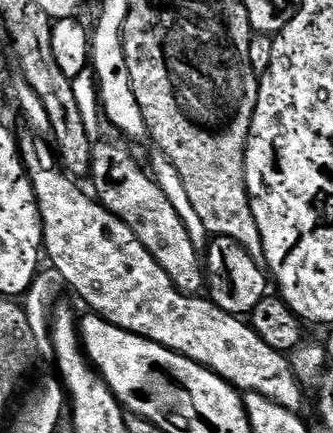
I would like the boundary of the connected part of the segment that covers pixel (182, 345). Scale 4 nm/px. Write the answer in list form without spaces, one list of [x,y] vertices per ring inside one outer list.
[[[31,133],[26,134],[18,136],[19,153],[23,156],[23,167],[27,170],[29,181],[33,185],[33,193],[41,209],[43,250],[46,258],[48,260],[51,258],[50,266],[58,273],[62,273],[66,286],[70,289],[72,287],[91,306],[88,308],[105,321],[197,361],[202,367],[208,367],[213,373],[217,373],[226,383],[230,383],[240,392],[253,391],[249,393],[271,398],[283,407],[298,412],[305,391],[291,371],[290,358],[284,352],[265,345],[265,341],[257,337],[250,322],[244,321],[240,316],[225,313],[225,309],[211,302],[210,298],[186,295],[177,290],[173,281],[169,281],[169,273],[165,273],[165,269],[157,265],[153,253],[149,253],[149,249],[145,249],[145,245],[137,241],[137,233],[133,233],[133,229],[129,229],[125,221],[109,213],[109,209],[105,209],[98,198],[90,194],[87,196],[75,184],[78,182],[61,166],[52,144],[43,141],[38,147],[35,144],[36,136]]]

